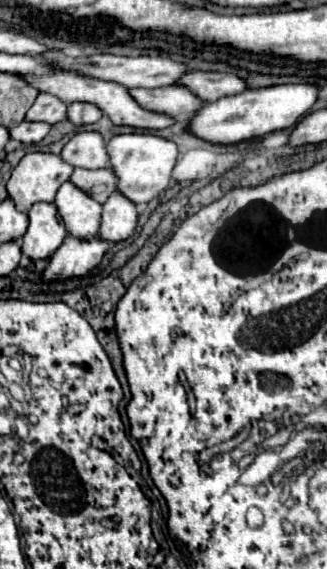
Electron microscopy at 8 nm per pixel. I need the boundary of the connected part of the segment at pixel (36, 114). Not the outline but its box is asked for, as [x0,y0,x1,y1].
[27,93,67,123]

